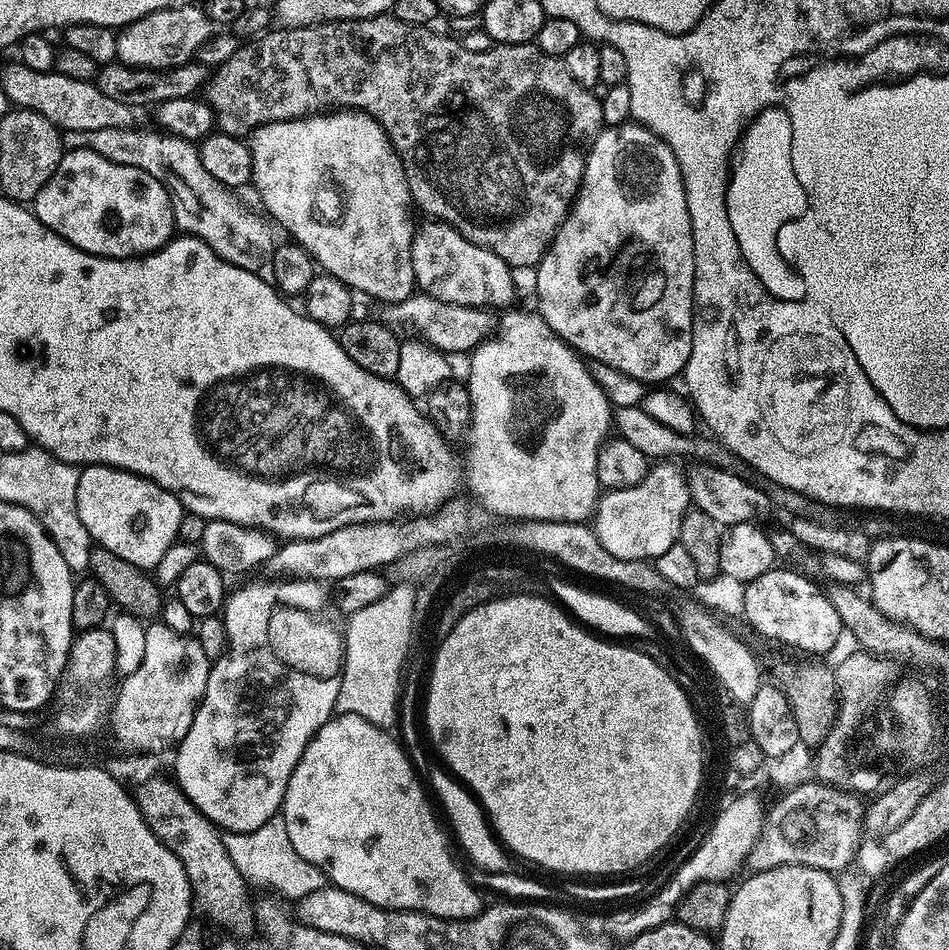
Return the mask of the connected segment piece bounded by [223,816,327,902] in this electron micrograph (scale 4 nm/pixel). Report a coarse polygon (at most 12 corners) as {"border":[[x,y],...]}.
{"border":[[283,817],[227,832],[243,880],[295,902],[327,885]]}

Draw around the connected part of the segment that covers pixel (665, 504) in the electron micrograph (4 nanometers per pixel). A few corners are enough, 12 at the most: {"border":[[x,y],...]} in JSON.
{"border":[[653,463],[599,497],[595,534],[614,558],[655,562],[679,541],[685,473]]}

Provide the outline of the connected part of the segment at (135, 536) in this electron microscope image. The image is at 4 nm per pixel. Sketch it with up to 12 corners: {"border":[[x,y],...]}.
{"border":[[79,471],[78,517],[99,547],[145,570],[186,509],[144,476]]}

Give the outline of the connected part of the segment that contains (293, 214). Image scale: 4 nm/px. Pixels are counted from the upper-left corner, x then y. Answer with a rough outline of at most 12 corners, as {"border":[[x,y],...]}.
{"border":[[377,120],[250,133],[263,211],[353,293],[413,294],[412,195]]}

